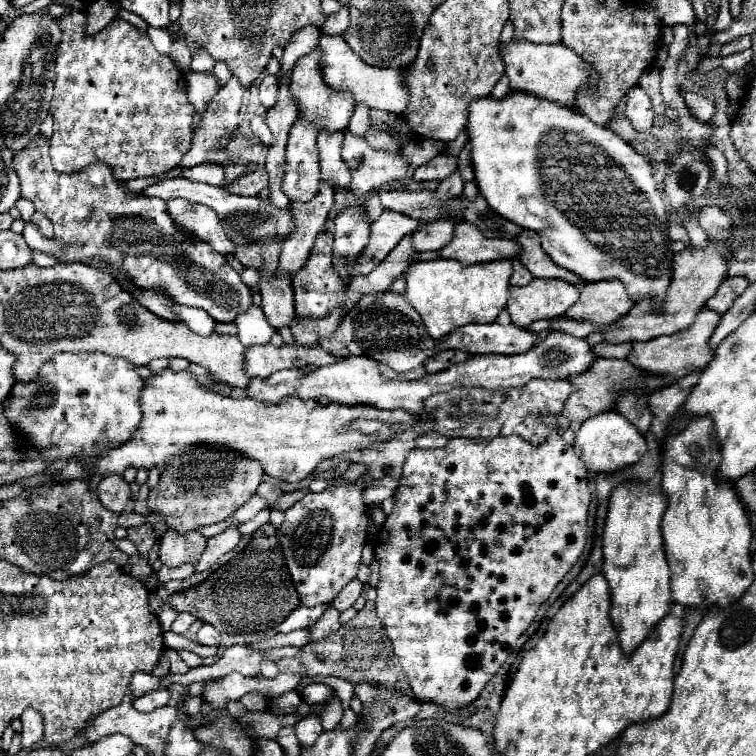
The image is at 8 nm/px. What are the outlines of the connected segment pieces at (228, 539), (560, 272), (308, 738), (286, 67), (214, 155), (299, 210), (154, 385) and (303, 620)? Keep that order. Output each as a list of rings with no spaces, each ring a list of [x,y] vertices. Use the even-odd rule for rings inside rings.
[[[229,527],[223,533],[219,533],[215,537],[209,537],[205,553],[201,555],[201,561],[197,563],[195,571],[205,571],[205,569],[213,567],[223,553],[231,551],[239,543],[239,539],[241,539],[241,533],[239,533],[237,527]]]
[[[523,229],[517,237],[515,237],[517,245],[521,247],[519,253],[519,261],[533,273],[533,277],[557,277],[557,279],[565,279],[569,283],[577,283],[579,277],[571,271],[565,271],[563,267],[555,265],[547,253],[541,249],[541,239],[537,233]]]
[[[305,715],[305,717],[295,725],[295,733],[297,733],[297,737],[299,737],[299,745],[303,745],[303,747],[313,745],[321,731],[323,731],[323,725],[321,725],[321,719],[319,719],[317,715]]]
[[[305,25],[301,29],[297,29],[291,39],[287,41],[285,49],[283,49],[283,57],[281,57],[281,71],[279,71],[279,79],[283,77],[285,71],[291,71],[291,67],[295,65],[295,61],[303,55],[303,53],[309,53],[311,49],[317,47],[317,41],[321,37],[321,31],[319,27],[315,25]]]
[[[232,76],[227,84],[214,95],[212,101],[207,103],[205,113],[201,115],[201,123],[195,129],[195,137],[192,140],[191,151],[185,154],[181,163],[182,168],[192,168],[202,164],[225,165],[229,163],[227,153],[223,149],[217,149],[217,141],[221,137],[229,137],[233,129],[239,125],[239,107],[241,107],[241,97],[243,97],[244,87]]]
[[[321,181],[321,193],[307,203],[291,203],[293,217],[297,217],[297,229],[283,241],[281,257],[279,257],[279,273],[295,275],[299,271],[313,247],[317,233],[323,229],[323,223],[333,207],[335,187],[327,181]]]
[[[169,369],[155,373],[143,387],[143,419],[133,437],[121,447],[97,457],[95,471],[101,475],[123,475],[125,467],[159,467],[165,469],[165,461],[183,453],[193,443],[207,443],[225,449],[235,449],[249,459],[263,465],[263,471],[281,481],[301,481],[313,473],[317,463],[325,457],[333,457],[351,449],[365,449],[381,445],[393,439],[397,433],[413,427],[413,417],[405,411],[381,411],[371,405],[319,405],[317,401],[301,401],[299,397],[287,397],[281,405],[265,405],[251,397],[233,399],[217,391],[201,387],[199,379],[189,373],[173,373]],[[355,419],[379,419],[391,427],[383,427],[375,435],[363,435],[347,429],[347,423]]]
[[[299,605],[281,625],[277,625],[275,633],[283,633],[283,635],[285,635],[285,633],[291,633],[291,631],[295,631],[295,629],[311,627],[311,625],[315,625],[315,621],[323,615],[325,609],[327,609],[327,605],[317,605],[317,607],[311,607],[311,609]]]

